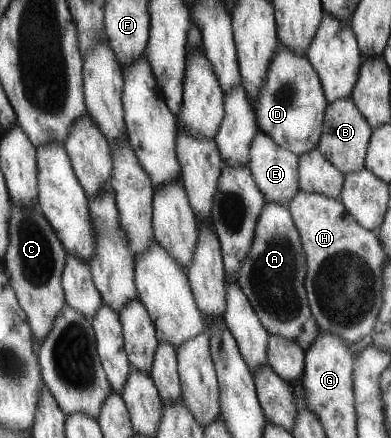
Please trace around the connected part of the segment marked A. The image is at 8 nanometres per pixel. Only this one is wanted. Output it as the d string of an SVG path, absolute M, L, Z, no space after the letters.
M264 201L262 209L257 215L252 235L249 250L238 264L236 283L245 293L263 328L273 336L295 341L301 347L301 350L305 352L316 337L317 325L312 319L305 298L306 256L298 230L293 224L287 207L276 202Z

